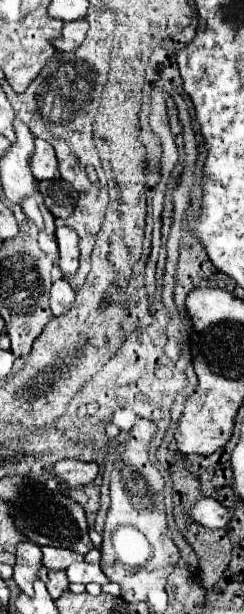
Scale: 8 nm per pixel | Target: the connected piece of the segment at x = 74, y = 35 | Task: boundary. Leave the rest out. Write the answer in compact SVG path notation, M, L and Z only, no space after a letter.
M85 18L75 20L75 22L67 22L63 26L63 38L55 40L55 48L61 52L71 52L77 50L81 46L81 42L85 40L85 34L89 30L89 24Z

